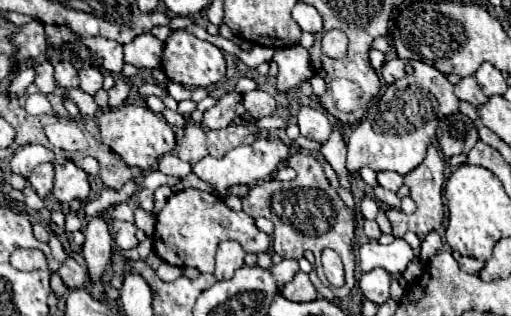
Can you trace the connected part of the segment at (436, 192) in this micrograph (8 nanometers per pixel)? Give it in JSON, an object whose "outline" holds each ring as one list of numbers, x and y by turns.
{"outline":[[428,146,428,156,424,158,424,162,420,162,420,166,416,166,416,170,410,170,404,176,408,188,410,188,410,198,416,202,416,212,414,214,404,214,402,210,394,212,394,220,392,220,392,208,386,210,386,216,392,224,392,234,396,238,402,238,406,232,414,232,418,236,428,234,432,230,436,230,442,224,444,218,444,204,442,204,442,186,444,186,444,158,440,156,436,146]]}

